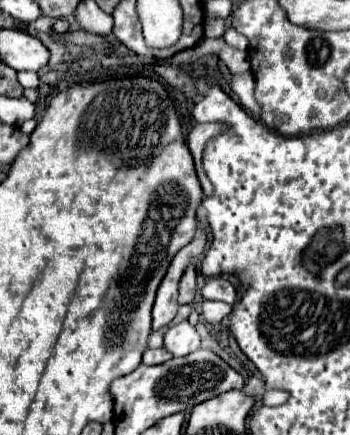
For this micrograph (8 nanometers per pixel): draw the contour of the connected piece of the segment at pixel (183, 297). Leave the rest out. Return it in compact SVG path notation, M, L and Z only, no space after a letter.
M190 264L180 280L180 296L178 304L190 304L194 300L194 288L196 288L196 266Z

